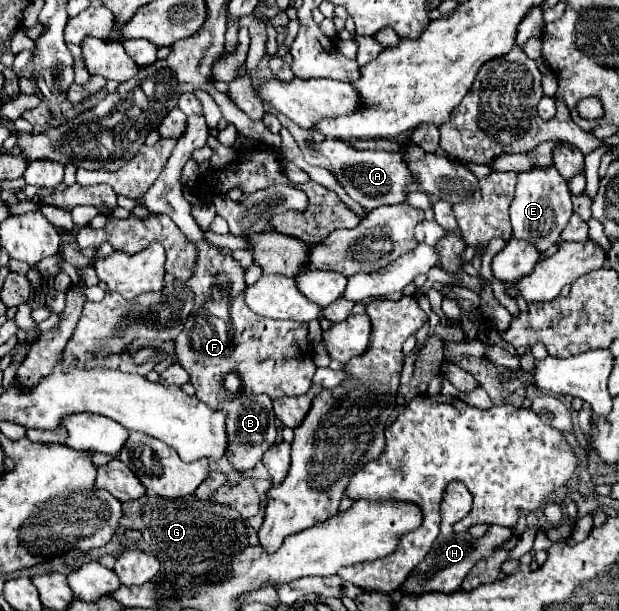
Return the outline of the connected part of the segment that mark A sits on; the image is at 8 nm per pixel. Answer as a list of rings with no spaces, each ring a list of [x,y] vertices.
[[[324,139],[322,143],[308,141],[308,147],[330,159],[332,173],[342,183],[344,191],[360,203],[366,211],[372,211],[380,205],[392,205],[406,201],[406,193],[410,183],[416,183],[408,167],[402,163],[402,157],[398,153],[386,153],[386,151],[356,151],[348,147],[340,139]]]

